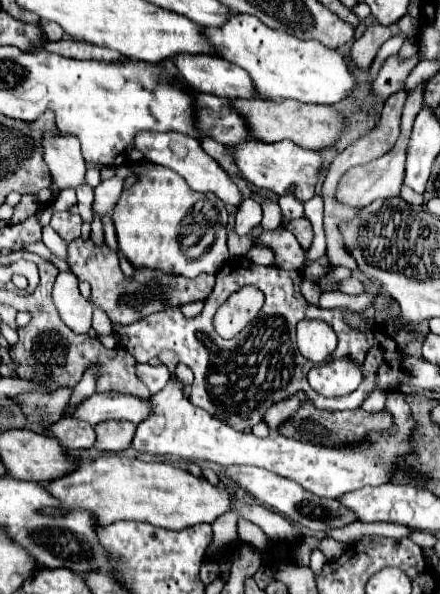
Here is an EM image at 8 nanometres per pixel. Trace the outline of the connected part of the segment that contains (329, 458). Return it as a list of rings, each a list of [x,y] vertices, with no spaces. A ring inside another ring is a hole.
[[[172,375],[170,383],[150,397],[150,415],[138,425],[132,439],[132,447],[140,453],[150,455],[176,455],[188,461],[212,461],[218,465],[256,465],[286,479],[300,483],[306,491],[318,497],[336,499],[346,491],[356,491],[366,485],[388,483],[398,457],[412,451],[410,435],[414,431],[414,419],[398,391],[388,393],[386,411],[394,417],[394,431],[374,433],[370,443],[362,447],[318,447],[312,443],[298,443],[280,433],[274,437],[260,439],[252,433],[234,431],[230,425],[214,419],[210,413],[194,407],[180,391],[182,383]]]

